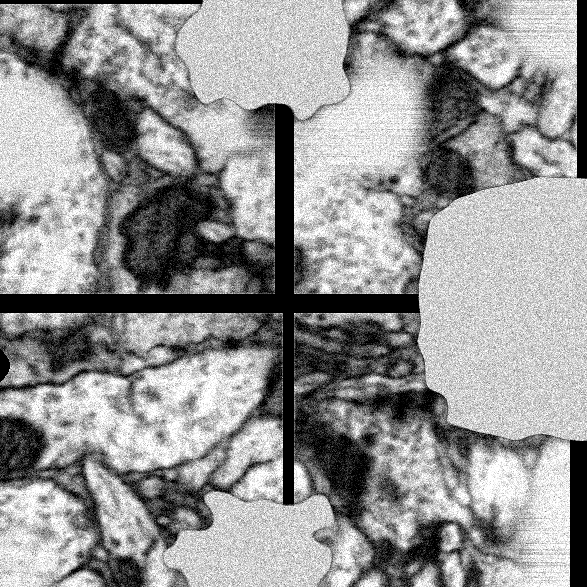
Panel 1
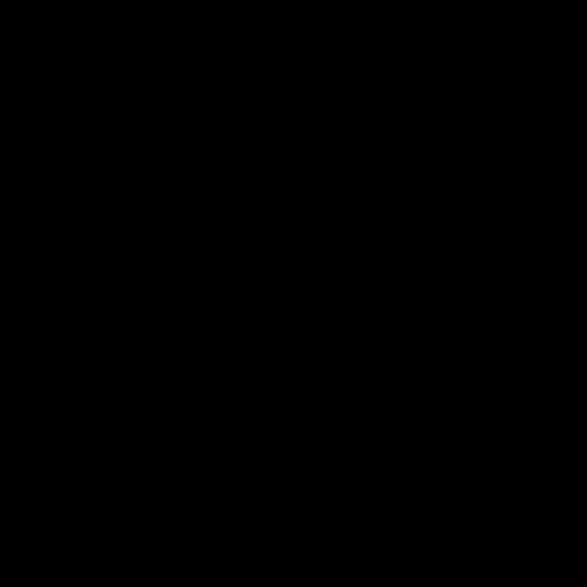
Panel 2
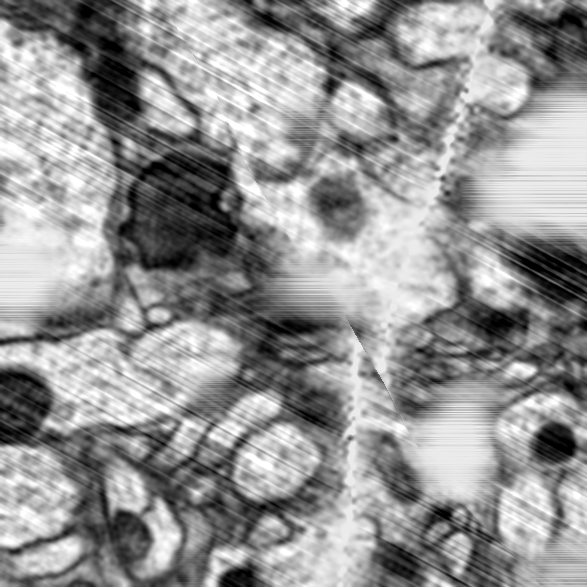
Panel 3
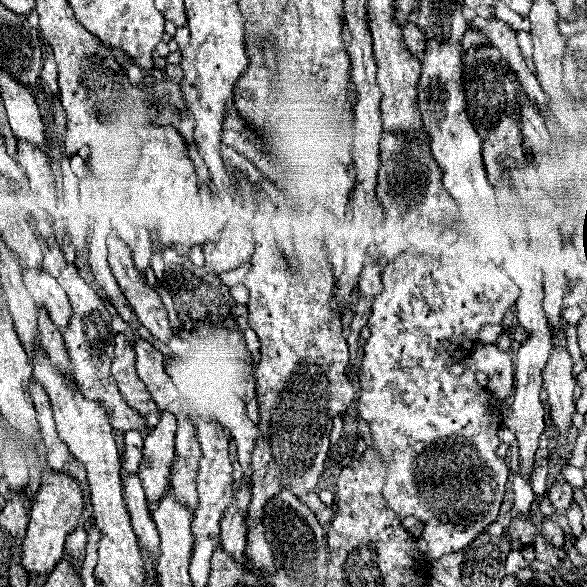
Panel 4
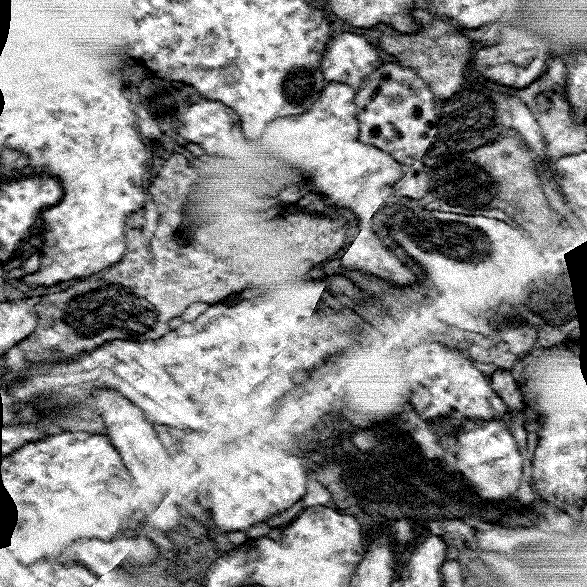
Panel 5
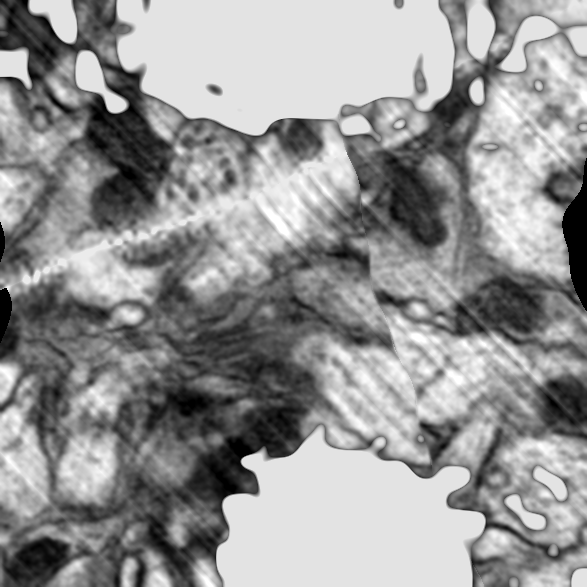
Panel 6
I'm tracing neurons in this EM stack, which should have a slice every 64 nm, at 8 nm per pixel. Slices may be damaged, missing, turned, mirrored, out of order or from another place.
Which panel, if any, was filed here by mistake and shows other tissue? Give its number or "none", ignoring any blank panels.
4

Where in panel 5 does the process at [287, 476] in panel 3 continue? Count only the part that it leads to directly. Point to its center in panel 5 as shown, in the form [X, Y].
[246, 492]

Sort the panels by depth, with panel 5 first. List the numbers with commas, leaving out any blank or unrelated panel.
5, 6, 1, 3

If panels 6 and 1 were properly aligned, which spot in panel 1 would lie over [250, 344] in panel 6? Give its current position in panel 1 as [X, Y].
[334, 345]

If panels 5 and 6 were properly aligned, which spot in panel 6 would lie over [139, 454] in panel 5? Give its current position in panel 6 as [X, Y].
[472, 448]

